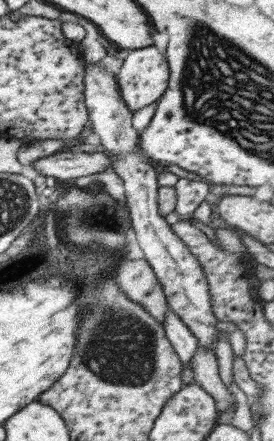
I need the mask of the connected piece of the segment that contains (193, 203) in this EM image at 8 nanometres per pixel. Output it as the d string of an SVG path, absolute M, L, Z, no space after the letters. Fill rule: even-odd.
M179 177L172 187L175 192L175 213L179 214L180 219L192 217L194 209L209 196L207 184L202 181L193 181Z

